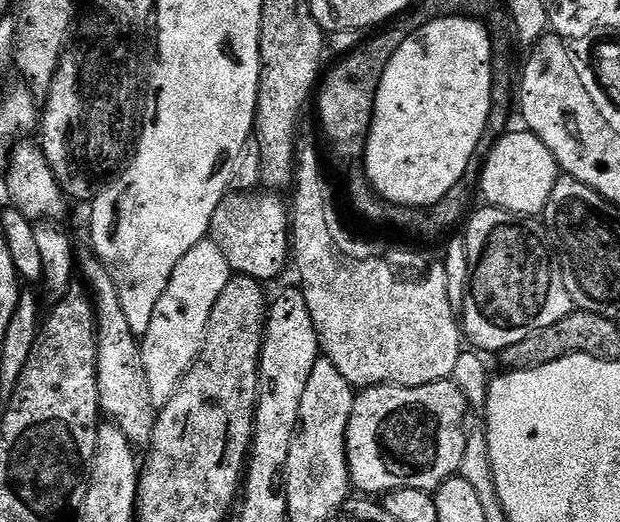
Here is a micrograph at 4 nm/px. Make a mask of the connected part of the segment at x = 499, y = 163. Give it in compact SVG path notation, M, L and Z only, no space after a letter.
M529 130L507 131L498 137L494 149L485 157L482 168L482 192L487 205L513 212L523 218L538 218L545 213L552 186L556 186L560 169L552 150Z

